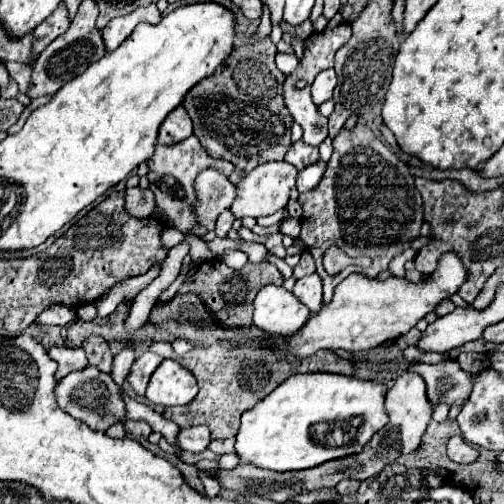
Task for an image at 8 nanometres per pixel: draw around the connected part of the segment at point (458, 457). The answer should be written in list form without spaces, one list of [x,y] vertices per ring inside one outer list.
[[[454,436],[450,440],[450,460],[462,462],[462,464],[472,464],[478,460],[478,450],[468,446],[460,436]]]

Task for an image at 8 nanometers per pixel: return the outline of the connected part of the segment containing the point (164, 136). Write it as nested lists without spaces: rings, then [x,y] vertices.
[[[178,106],[162,122],[158,142],[160,144],[174,144],[176,140],[186,140],[186,136],[192,136],[190,116],[186,116],[186,110],[182,106]]]

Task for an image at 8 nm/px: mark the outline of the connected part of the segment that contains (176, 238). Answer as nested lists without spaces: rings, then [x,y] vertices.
[[[165,228],[161,235],[162,244],[170,250],[185,239],[185,235],[176,228]]]

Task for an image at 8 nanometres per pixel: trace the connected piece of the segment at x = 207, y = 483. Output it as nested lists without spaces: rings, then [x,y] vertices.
[[[198,470],[198,476],[200,476],[202,484],[204,484],[205,494],[211,498],[218,496],[221,487],[217,481],[210,478],[210,476],[206,474],[206,470]]]

